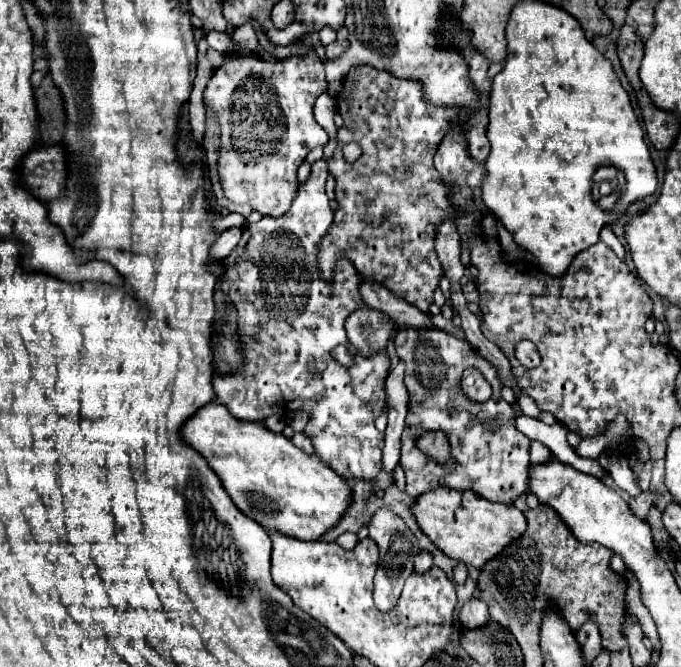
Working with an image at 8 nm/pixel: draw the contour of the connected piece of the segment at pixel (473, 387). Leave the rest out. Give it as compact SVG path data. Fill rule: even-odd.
M466 369L460 381L460 389L470 401L476 401L476 403L484 403L492 397L490 383L482 377L482 373L478 373L478 369Z

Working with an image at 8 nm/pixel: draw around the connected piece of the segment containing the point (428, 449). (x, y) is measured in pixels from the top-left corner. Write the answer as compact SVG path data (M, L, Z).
M426 433L426 437L418 439L418 449L422 449L428 457L434 457L436 461L446 461L450 453L446 437L442 437L442 433Z

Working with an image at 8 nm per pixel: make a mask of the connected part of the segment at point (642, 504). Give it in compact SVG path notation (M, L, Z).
M646 491L646 493L640 493L638 497L630 499L630 501L628 501L628 505L630 505L630 511L632 511L636 517L644 519L644 517L648 515L648 509L650 509L656 501L658 501L658 493Z

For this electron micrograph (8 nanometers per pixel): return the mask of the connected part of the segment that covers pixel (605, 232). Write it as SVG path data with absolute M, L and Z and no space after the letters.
M606 227L606 229L602 229L602 233L600 233L600 241L602 243L606 243L614 253L616 253L616 257L620 259L620 261L624 261L624 255L626 255L626 251L624 251L624 247L622 247L622 243L618 241L618 237L614 235L614 231L610 229L610 227Z

